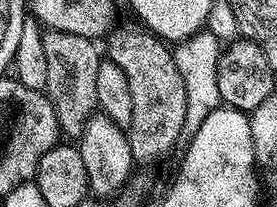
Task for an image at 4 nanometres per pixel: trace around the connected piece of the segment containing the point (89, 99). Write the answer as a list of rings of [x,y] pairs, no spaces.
[[[45,30],[43,33],[43,49],[47,55],[47,84],[44,93],[53,101],[62,135],[70,134],[73,137],[70,139],[73,140],[80,139],[86,122],[98,109],[95,75],[99,72],[103,58],[102,55],[97,55],[97,46],[94,39],[75,36],[71,32]]]

